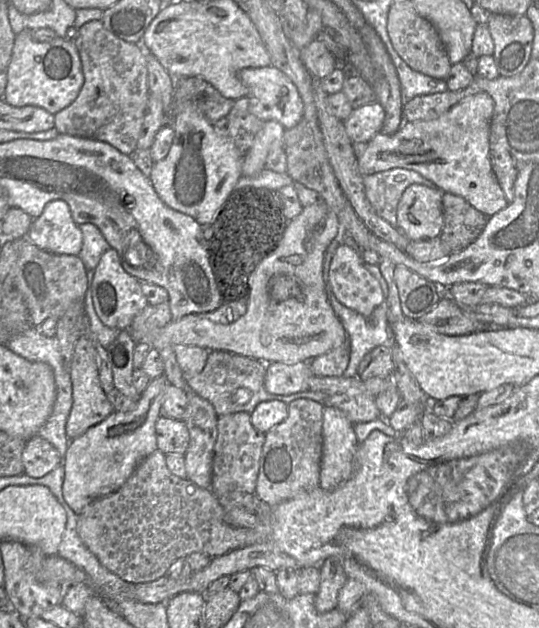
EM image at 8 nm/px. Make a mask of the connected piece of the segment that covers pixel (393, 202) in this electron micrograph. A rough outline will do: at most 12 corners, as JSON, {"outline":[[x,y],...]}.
{"outline":[[392,168],[363,175],[376,213],[397,227],[397,205],[412,184],[437,186],[418,172]]}

